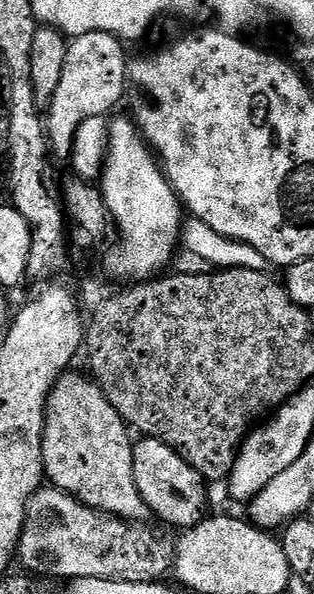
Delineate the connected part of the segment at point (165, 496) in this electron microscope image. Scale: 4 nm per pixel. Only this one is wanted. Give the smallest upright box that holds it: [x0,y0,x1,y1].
[133,436,207,531]

